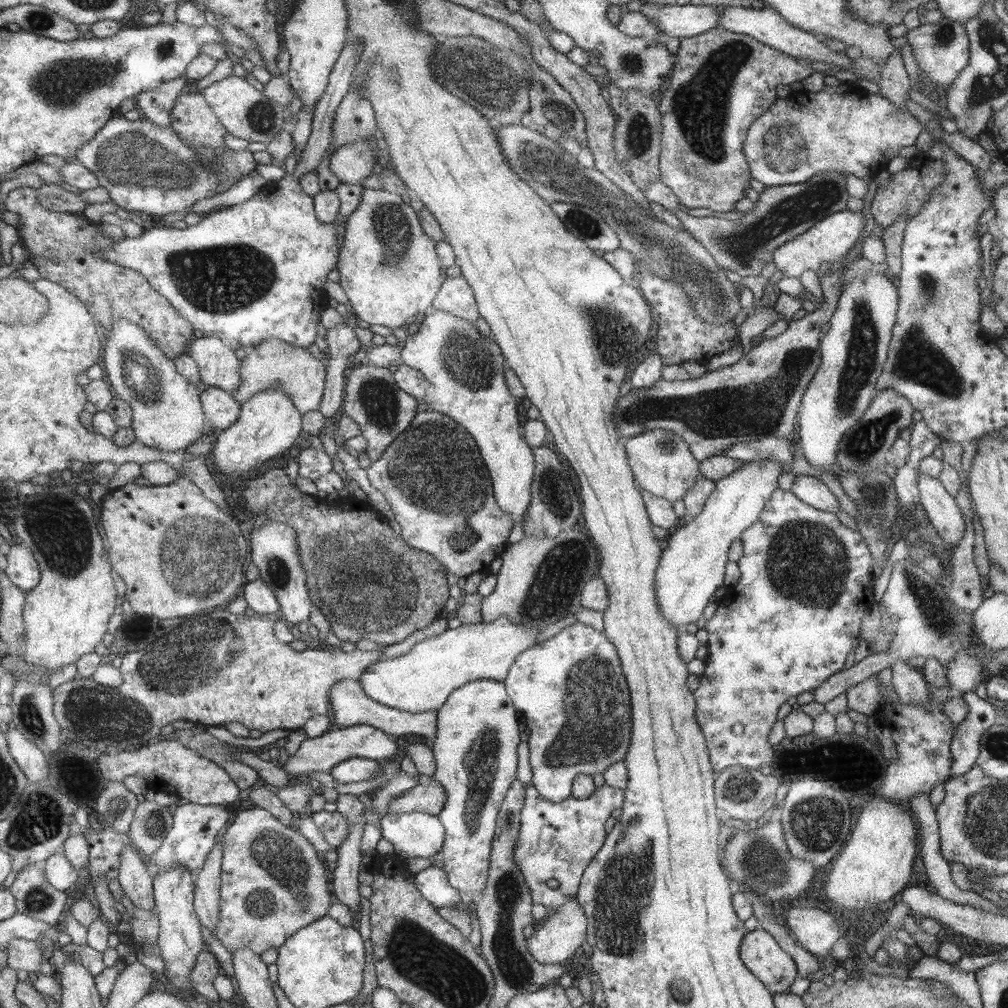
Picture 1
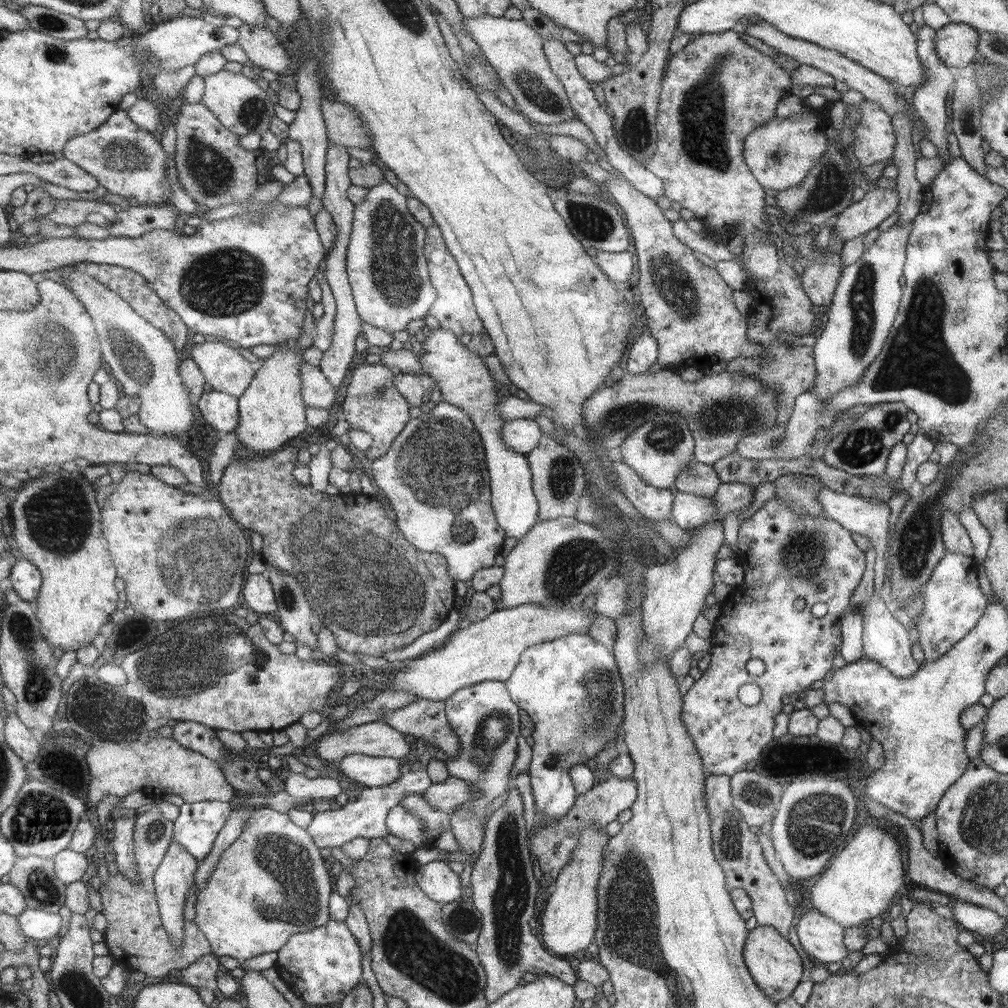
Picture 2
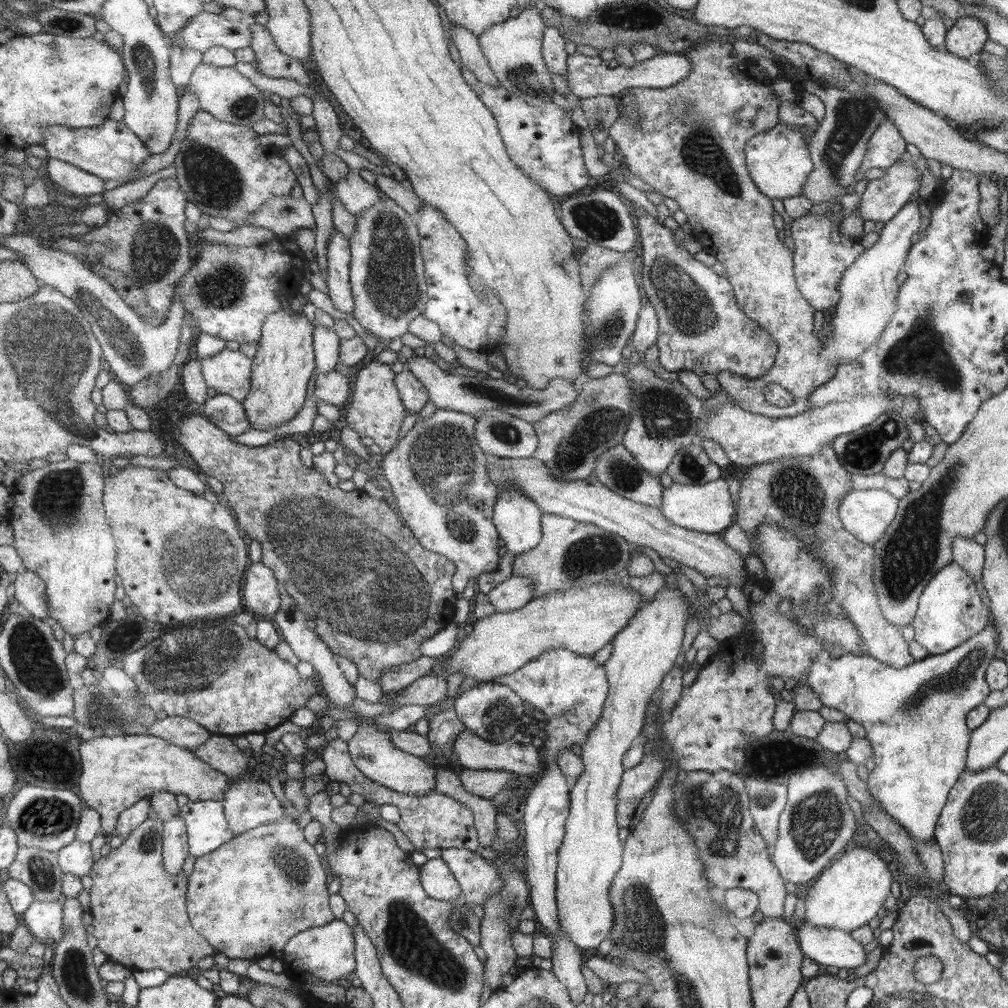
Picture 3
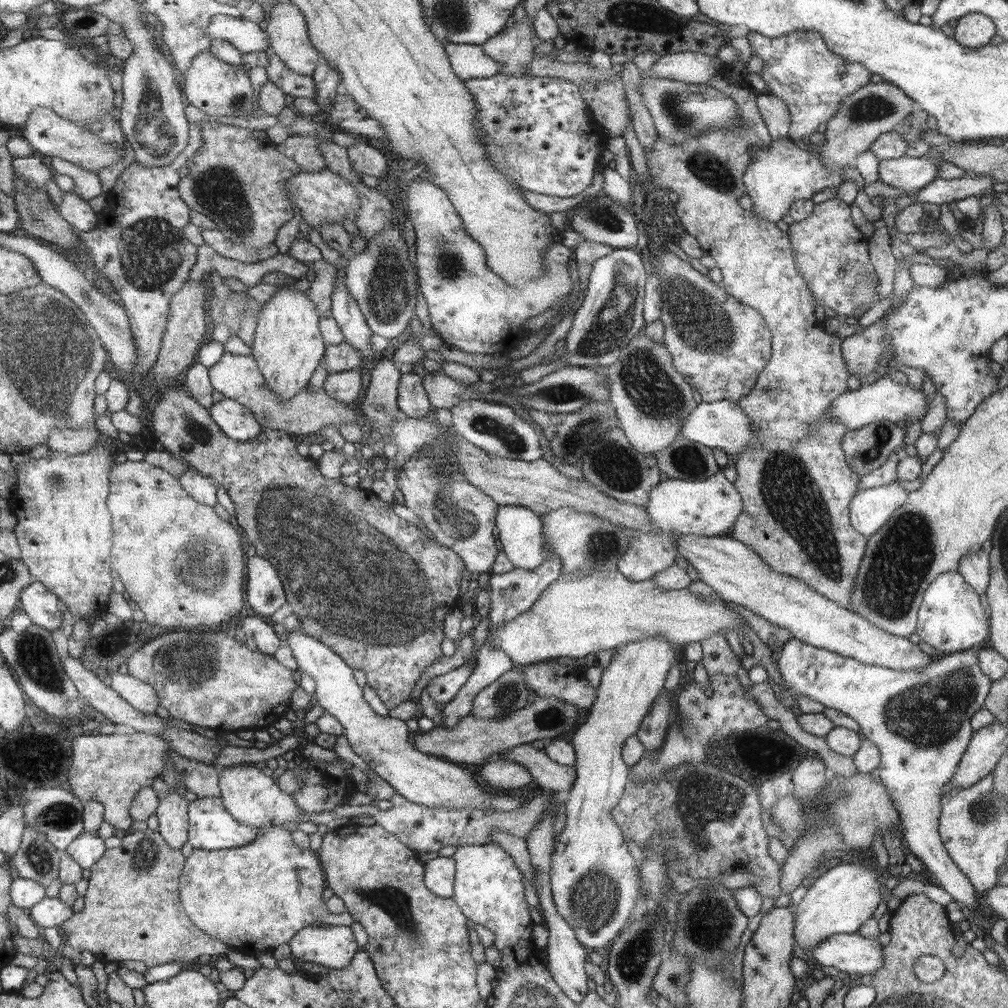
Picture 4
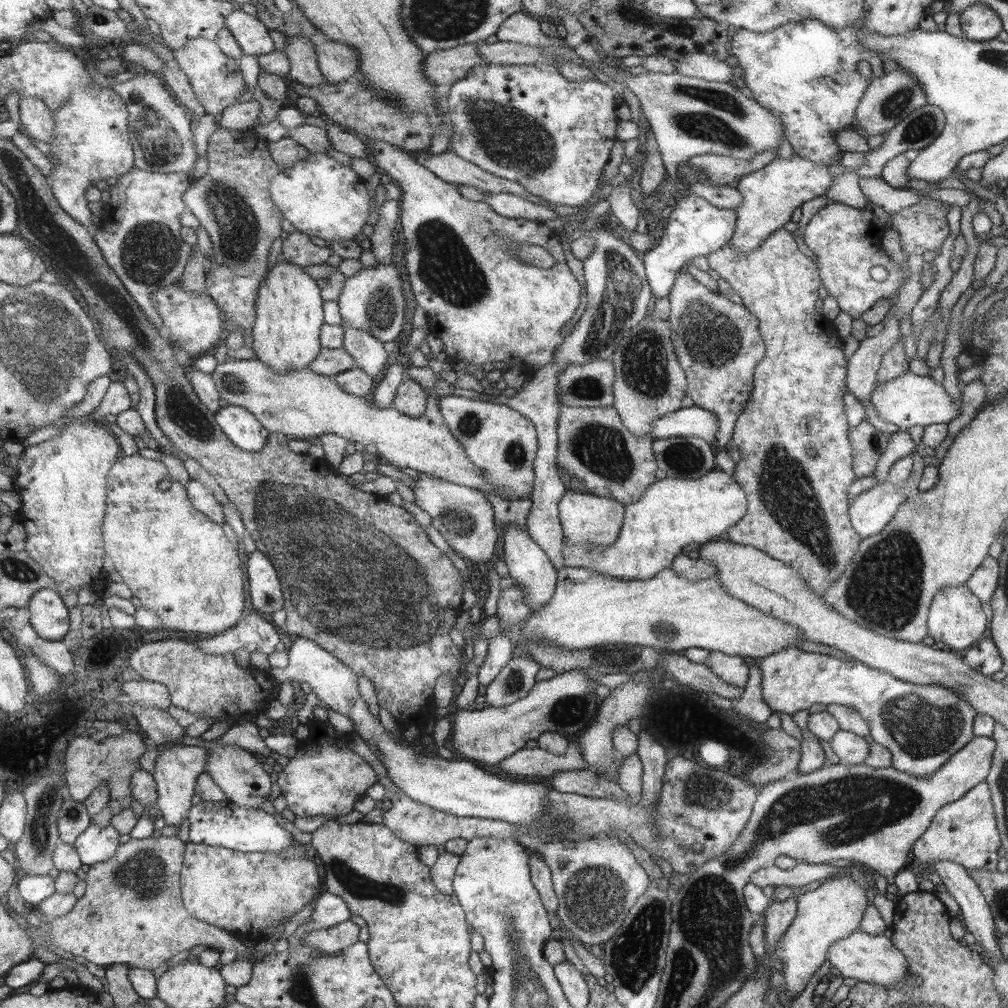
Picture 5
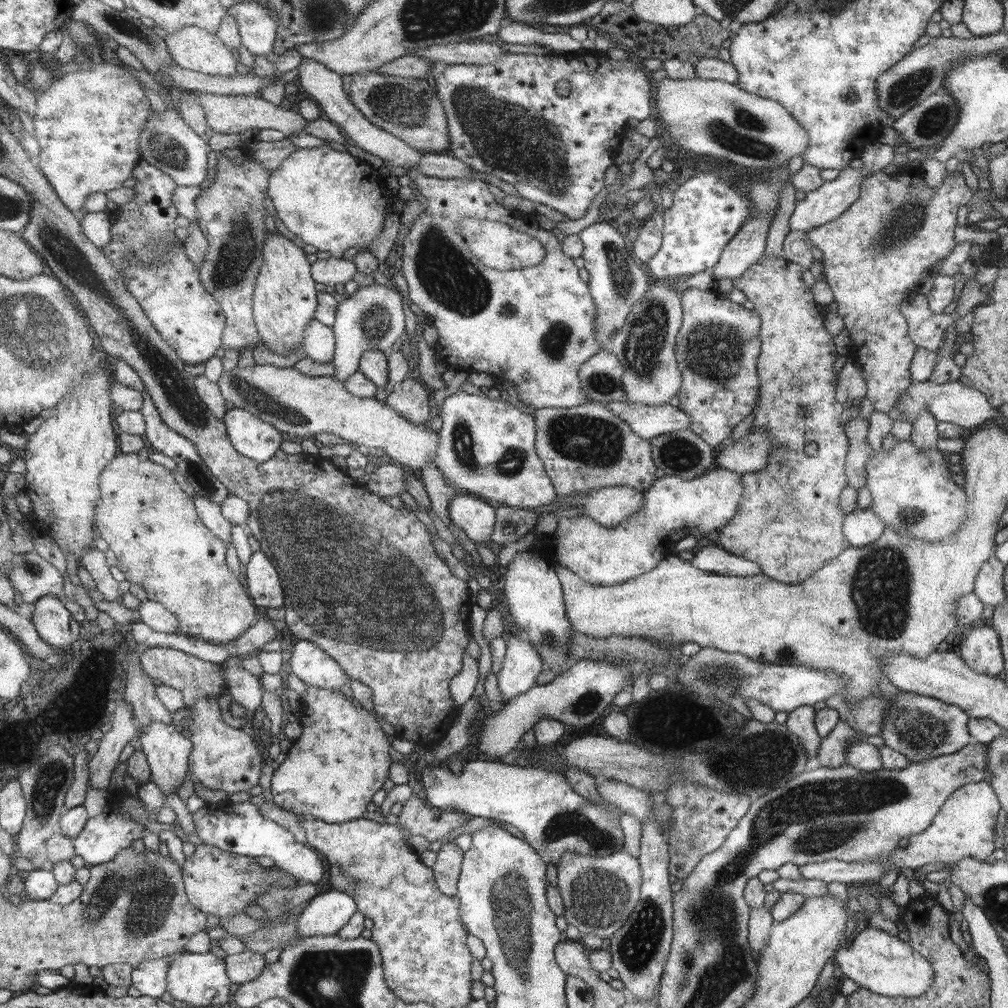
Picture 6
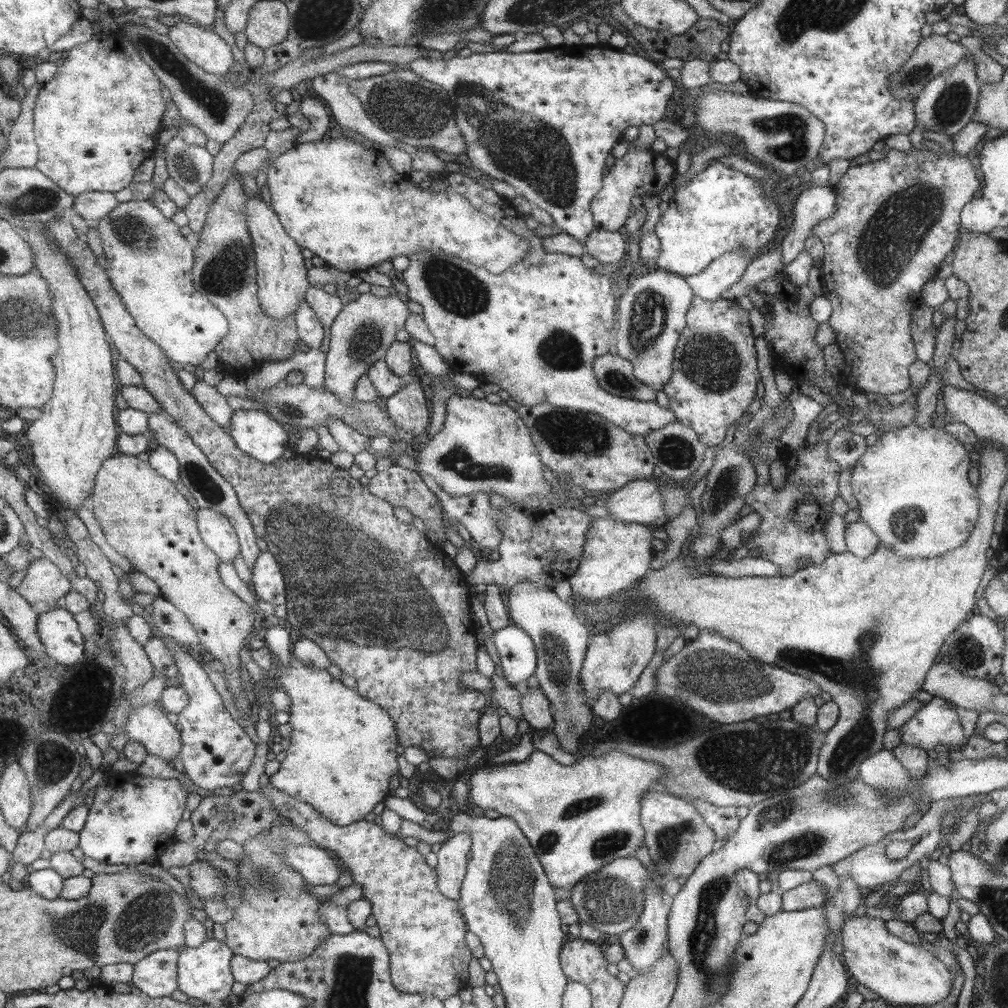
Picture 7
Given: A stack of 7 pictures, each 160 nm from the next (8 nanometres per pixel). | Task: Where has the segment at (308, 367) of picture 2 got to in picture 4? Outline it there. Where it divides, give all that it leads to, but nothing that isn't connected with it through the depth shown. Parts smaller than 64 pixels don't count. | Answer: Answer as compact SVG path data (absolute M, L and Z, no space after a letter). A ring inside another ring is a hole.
M358 369L331 373L323 389L331 398L349 404L359 398L363 390L363 376Z

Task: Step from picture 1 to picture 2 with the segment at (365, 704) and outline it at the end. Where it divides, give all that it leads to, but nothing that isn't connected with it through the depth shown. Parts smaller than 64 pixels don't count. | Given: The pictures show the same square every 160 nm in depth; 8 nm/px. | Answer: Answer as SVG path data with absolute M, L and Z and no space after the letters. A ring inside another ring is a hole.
M417 700L384 714L384 720L393 729L411 739L423 739L437 745L443 755L457 756L461 741L447 718L447 704L443 701Z

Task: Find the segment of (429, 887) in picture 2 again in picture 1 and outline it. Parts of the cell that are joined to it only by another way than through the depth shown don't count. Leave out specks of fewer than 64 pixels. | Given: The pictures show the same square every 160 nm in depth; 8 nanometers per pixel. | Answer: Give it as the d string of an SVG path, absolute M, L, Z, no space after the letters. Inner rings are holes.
M429 866L415 874L415 884L435 907L460 906L461 894L449 882L444 868Z

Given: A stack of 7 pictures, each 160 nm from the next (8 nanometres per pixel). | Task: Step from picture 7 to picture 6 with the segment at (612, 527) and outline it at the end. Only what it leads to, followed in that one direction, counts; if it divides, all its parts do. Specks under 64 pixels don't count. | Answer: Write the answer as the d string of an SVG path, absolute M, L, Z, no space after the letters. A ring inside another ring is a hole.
M717 466L709 474L691 480L681 480L675 476L663 476L655 479L642 495L642 505L615 528L603 528L588 516L560 517L556 523L557 528L552 534L554 537L554 562L559 566L571 569L571 572L591 583L592 586L611 586L624 583L626 580L651 572L670 554L673 544L681 538L689 536L693 530L707 534L726 526L738 510L743 488L738 473Z

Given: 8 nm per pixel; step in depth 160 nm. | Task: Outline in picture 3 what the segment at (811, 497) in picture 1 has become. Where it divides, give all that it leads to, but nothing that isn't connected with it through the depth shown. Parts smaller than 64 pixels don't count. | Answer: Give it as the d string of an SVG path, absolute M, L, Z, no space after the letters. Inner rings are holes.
M885 489L847 491L838 502L843 528L872 547L892 521L898 500Z

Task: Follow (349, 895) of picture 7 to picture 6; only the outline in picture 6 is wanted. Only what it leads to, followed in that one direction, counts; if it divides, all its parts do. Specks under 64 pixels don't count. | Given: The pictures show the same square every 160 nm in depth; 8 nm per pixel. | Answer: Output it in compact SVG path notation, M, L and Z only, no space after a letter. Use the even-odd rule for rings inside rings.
M331 888L317 894L301 913L298 934L303 937L336 935L357 912L352 896Z

